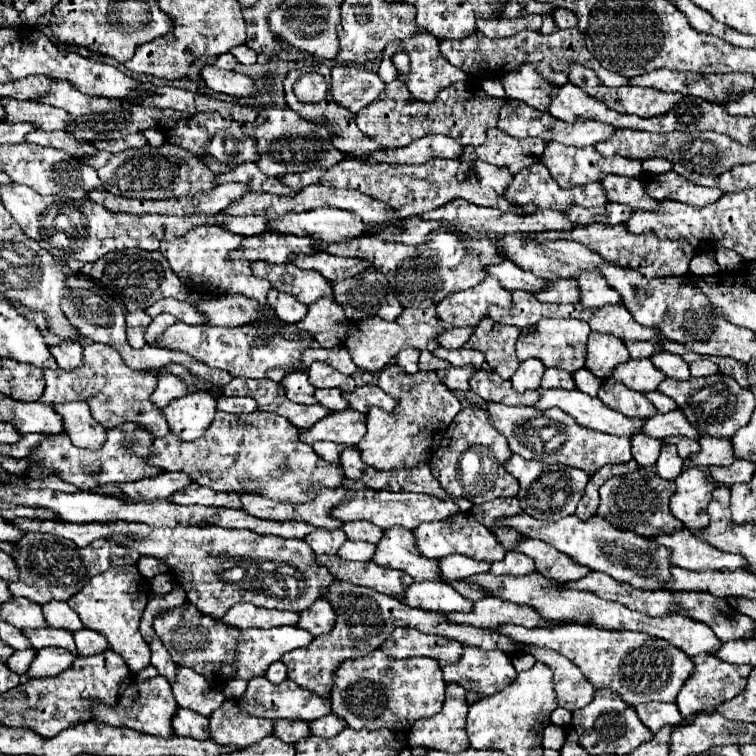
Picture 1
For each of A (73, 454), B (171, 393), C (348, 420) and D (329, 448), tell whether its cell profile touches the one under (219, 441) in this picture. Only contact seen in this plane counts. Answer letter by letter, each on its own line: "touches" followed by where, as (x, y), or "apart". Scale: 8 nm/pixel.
A: touches (149, 457)
B: apart
C: touches (301, 441)
D: touches (323, 458)

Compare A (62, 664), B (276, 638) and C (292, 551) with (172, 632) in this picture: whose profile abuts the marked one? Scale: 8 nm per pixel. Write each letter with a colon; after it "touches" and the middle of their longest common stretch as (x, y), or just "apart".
A: apart
B: touches (234, 654)
C: touches (204, 614)

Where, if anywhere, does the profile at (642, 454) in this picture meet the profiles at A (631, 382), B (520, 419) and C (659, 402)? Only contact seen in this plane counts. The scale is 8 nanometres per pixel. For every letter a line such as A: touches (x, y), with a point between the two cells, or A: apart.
A: apart
B: touches (630, 448)
C: apart

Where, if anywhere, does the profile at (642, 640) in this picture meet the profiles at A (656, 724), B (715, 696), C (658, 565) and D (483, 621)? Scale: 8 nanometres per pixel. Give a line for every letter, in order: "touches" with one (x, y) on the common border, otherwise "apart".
A: touches (653, 700)
B: touches (685, 679)
C: apart
D: touches (521, 625)

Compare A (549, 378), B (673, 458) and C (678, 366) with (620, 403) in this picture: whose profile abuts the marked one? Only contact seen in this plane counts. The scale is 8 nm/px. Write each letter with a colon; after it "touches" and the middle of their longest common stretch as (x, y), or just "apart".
A: apart
B: apart
C: apart

